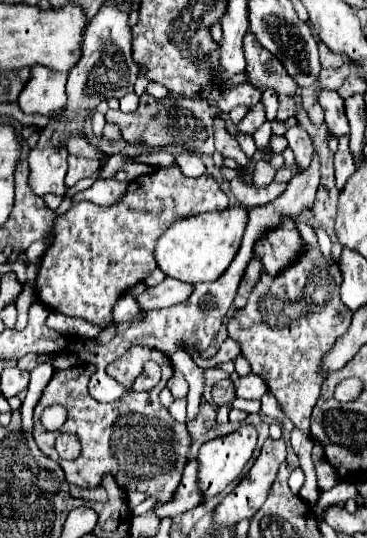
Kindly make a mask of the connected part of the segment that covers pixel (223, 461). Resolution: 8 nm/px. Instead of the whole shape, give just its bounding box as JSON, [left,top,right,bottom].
[196,424,258,502]

